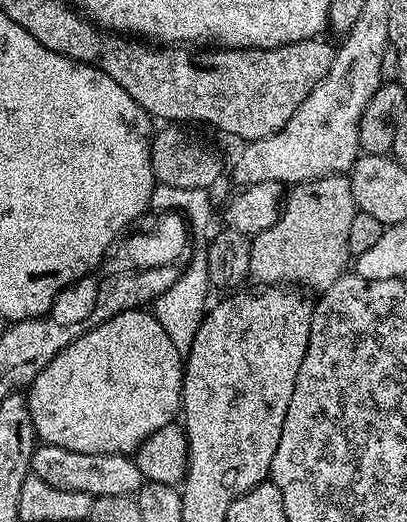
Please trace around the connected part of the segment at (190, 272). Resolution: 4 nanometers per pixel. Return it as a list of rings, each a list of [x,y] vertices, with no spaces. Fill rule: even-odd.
[[[154,185],[151,192],[150,207],[157,212],[176,212],[189,223],[189,232],[192,241],[196,243],[192,247],[191,257],[188,259],[189,267],[182,269],[178,273],[175,284],[163,292],[151,304],[151,312],[163,324],[163,332],[171,336],[171,344],[181,355],[186,355],[195,340],[195,332],[199,332],[199,324],[204,320],[207,310],[207,303],[210,301],[209,293],[209,273],[207,272],[207,249],[209,241],[215,233],[213,226],[213,202],[209,199],[210,191],[208,189],[200,190],[199,188],[177,188],[165,185]],[[197,242],[201,246],[197,246]],[[206,301],[206,302],[205,302]]]

